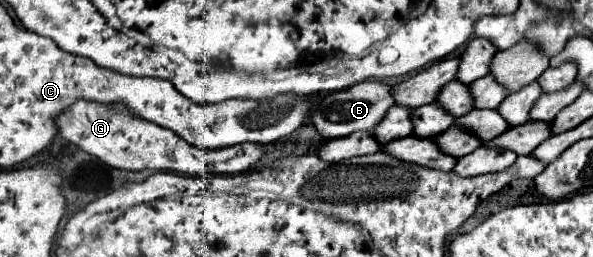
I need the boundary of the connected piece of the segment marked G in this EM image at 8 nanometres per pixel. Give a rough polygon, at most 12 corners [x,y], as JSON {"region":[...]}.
{"region":[[77,101],[61,137],[127,171],[233,175],[259,145],[195,149],[119,105]]}

